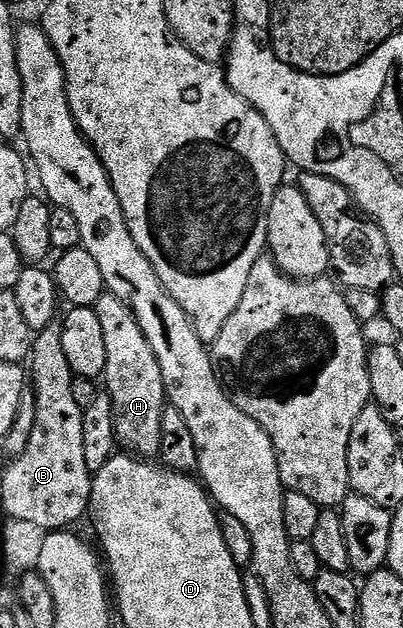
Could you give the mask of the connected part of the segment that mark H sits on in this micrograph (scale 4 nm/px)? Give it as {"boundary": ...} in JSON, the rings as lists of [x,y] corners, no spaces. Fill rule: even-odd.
{"boundary":[[[101,293],[95,309],[98,321],[102,323],[102,337],[106,339],[106,363],[102,384],[104,383],[103,390],[112,398],[117,444],[125,452],[137,457],[159,456],[166,396],[154,349],[150,349],[130,308],[118,301],[118,297]]]}

